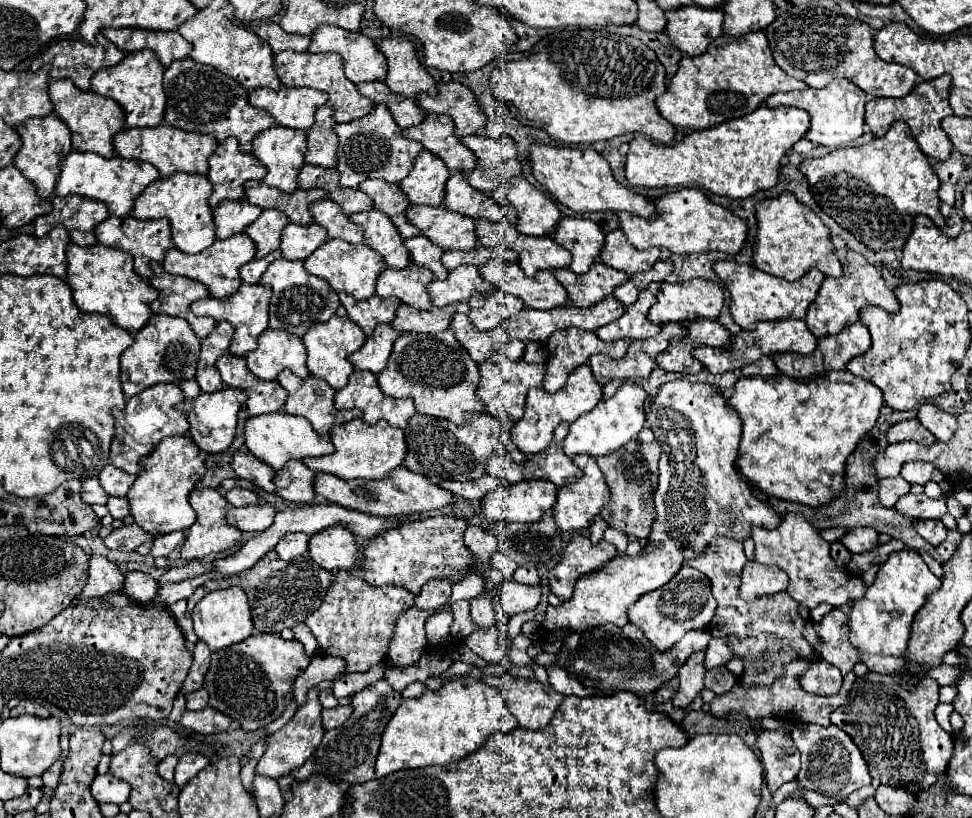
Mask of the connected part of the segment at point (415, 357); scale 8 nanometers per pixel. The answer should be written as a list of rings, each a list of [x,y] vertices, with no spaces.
[[[451,328],[439,334],[401,334],[393,346],[387,368],[377,376],[377,380],[383,394],[393,398],[411,396],[417,412],[443,418],[453,424],[465,424],[467,414],[485,410],[485,404],[475,394],[479,384],[479,366],[457,342]]]

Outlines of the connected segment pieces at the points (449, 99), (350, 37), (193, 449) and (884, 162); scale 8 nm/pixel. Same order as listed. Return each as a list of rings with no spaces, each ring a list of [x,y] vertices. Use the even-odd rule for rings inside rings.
[[[459,82],[437,84],[439,94],[419,94],[417,104],[429,114],[449,114],[455,122],[457,138],[475,136],[487,124],[485,112],[479,108],[473,92]]]
[[[319,26],[317,32],[311,38],[311,46],[309,52],[313,54],[321,54],[321,52],[335,52],[343,58],[343,66],[345,66],[345,76],[353,82],[353,84],[361,84],[361,82],[383,82],[385,74],[387,74],[387,60],[385,56],[379,52],[379,48],[375,46],[375,42],[371,38],[367,38],[361,32],[347,32],[343,28],[337,26]]]
[[[171,436],[165,438],[143,464],[141,474],[127,494],[135,522],[151,534],[169,534],[189,528],[195,522],[195,510],[191,508],[189,494],[195,488],[195,482],[205,474],[199,446],[189,436]]]
[[[895,122],[883,138],[875,138],[865,146],[839,148],[823,158],[803,160],[799,170],[809,180],[811,196],[819,204],[811,210],[817,216],[831,216],[871,250],[903,248],[917,214],[925,214],[941,230],[945,228],[937,196],[939,178],[905,122]],[[877,152],[891,152],[891,160],[887,160],[887,156],[877,156]]]

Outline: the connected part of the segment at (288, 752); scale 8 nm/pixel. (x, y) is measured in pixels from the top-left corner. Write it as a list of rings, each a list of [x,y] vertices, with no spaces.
[[[317,688],[309,690],[307,702],[295,712],[295,716],[281,730],[277,730],[275,734],[271,734],[269,744],[267,744],[267,750],[261,756],[261,760],[257,762],[257,774],[269,776],[269,778],[287,776],[291,770],[301,768],[303,762],[315,752],[315,748],[319,746],[319,742],[323,738],[323,732],[325,732],[323,730],[323,724],[321,724],[321,710],[323,710],[323,706],[319,704],[317,694],[319,694]]]

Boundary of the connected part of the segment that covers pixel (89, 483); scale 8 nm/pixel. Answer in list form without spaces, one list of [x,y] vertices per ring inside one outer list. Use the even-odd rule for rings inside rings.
[[[87,478],[87,480],[83,482],[81,498],[83,498],[83,502],[87,502],[87,504],[93,506],[93,504],[107,504],[109,494],[105,494],[105,490],[103,490],[103,486],[99,484],[97,478]]]

